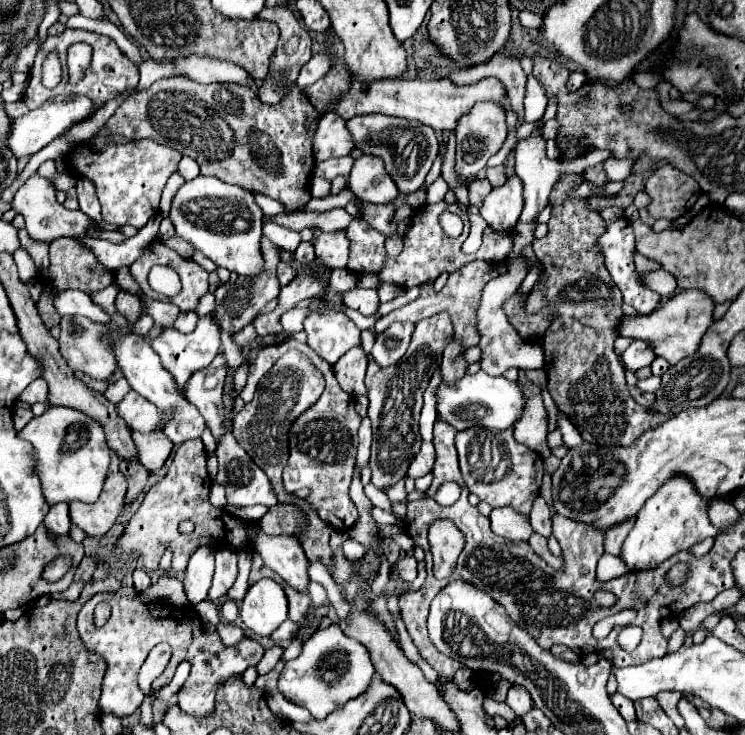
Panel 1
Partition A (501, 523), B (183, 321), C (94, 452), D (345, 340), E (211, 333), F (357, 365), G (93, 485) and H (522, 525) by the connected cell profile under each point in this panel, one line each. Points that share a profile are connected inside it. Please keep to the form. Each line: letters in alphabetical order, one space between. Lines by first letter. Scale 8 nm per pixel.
A H
B
C G
D
E
F

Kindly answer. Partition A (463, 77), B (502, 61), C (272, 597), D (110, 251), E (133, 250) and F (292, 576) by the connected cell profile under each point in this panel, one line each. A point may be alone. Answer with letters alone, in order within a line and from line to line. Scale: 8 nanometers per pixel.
A B
C
D E
F

